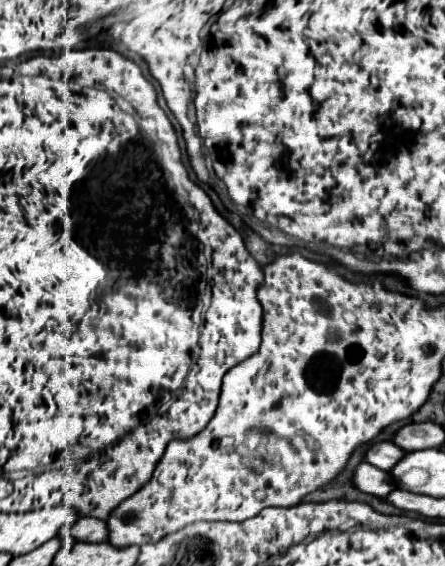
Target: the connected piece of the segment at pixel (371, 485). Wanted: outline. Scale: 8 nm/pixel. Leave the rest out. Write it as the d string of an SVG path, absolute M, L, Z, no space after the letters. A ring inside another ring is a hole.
M367 462L357 466L353 484L361 492L367 492L367 494L373 494L373 496L379 496L379 498L385 498L385 494L391 494L397 488L397 486L393 486L389 472L377 470L375 466L369 466Z

